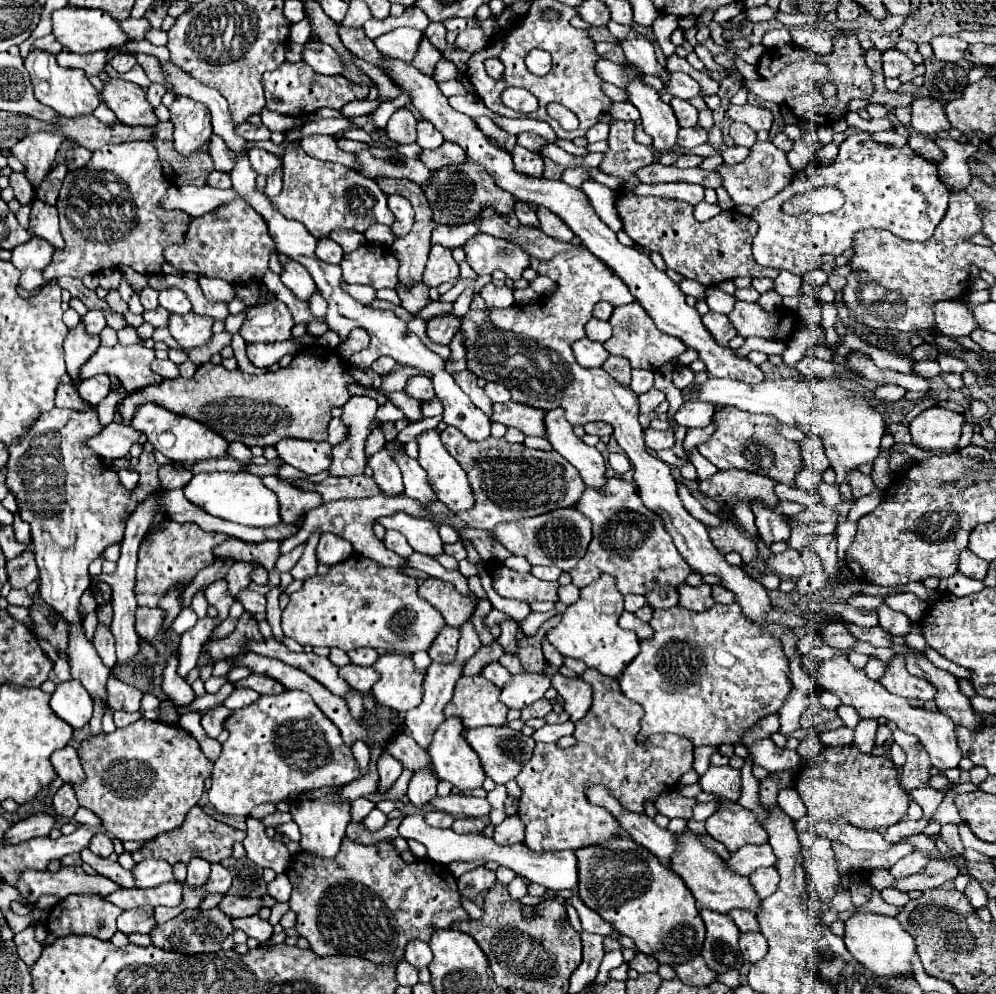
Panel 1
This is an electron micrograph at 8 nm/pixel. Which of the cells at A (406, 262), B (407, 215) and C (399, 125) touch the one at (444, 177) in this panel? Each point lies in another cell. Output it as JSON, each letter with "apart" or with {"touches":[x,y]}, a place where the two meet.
{"A":{"touches":[429,205]},"B":"apart","C":"apart"}

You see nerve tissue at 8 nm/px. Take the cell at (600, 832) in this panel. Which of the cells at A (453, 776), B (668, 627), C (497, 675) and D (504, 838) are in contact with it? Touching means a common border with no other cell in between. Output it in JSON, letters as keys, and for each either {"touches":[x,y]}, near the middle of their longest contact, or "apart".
{"A":"apart","B":{"touches":[642,714]},"C":"apart","D":{"touches":[523,825]}}

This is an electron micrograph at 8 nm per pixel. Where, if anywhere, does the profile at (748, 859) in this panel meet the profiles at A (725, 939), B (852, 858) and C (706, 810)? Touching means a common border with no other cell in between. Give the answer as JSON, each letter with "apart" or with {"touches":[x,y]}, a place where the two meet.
{"A":"apart","B":"apart","C":"apart"}

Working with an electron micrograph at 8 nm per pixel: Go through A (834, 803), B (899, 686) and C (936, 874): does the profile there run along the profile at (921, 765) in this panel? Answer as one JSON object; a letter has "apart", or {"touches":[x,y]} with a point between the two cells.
{"A":{"touches":[900,784]},"B":"apart","C":"apart"}

